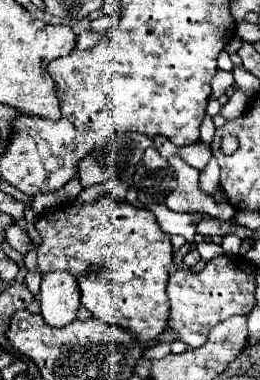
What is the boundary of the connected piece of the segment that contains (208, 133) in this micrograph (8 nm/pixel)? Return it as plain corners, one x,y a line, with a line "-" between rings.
206,115
200,126
200,140
208,144
212,142
216,129
212,120
212,117

